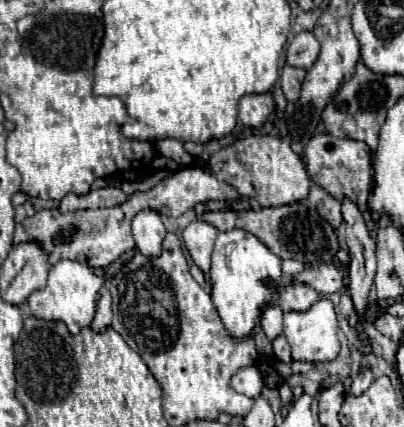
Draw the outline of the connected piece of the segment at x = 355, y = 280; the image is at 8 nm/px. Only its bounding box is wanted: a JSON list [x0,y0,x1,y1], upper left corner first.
[342,199,376,315]

